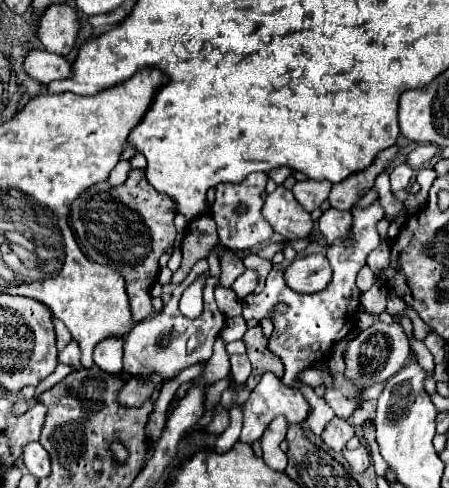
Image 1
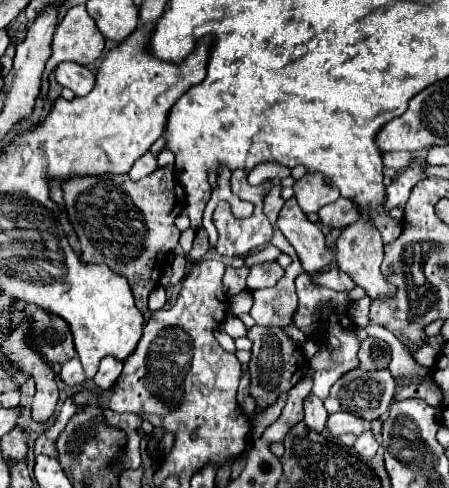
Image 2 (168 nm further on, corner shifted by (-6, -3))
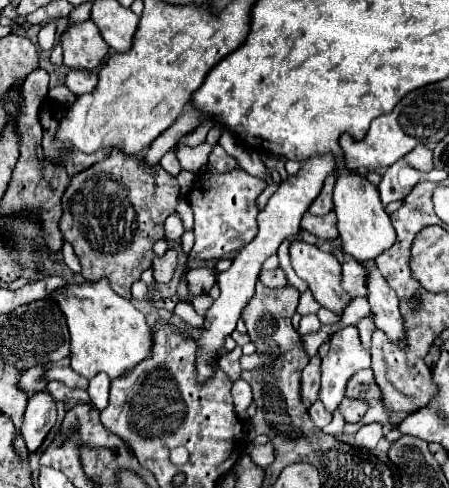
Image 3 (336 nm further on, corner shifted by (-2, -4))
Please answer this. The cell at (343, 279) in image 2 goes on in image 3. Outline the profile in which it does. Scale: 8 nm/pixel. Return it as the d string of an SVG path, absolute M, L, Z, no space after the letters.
M347 257L347 261L343 263L341 283L351 297L367 297L367 269L351 257Z

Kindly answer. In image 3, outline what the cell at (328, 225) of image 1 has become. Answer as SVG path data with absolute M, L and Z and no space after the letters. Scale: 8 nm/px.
M373 261L363 263L369 271L367 289L369 289L369 305L375 313L377 327L391 339L391 343L403 343L405 331L403 331L403 315L399 313L399 299L395 291L387 285L383 275L379 275L379 269Z

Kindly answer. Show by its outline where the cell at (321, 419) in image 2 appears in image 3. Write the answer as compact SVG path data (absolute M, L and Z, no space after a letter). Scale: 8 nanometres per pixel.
M319 399L311 405L309 415L311 415L311 421L317 425L317 429L323 429L323 427L329 425L331 419L333 419L333 413L327 411L327 409L323 407L323 403L319 403Z

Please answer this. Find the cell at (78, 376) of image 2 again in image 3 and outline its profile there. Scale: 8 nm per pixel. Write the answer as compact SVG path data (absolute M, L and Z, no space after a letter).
M51 381L47 385L47 393L53 395L55 401L63 401L63 403L86 403L94 407L87 391L81 389L69 389L67 385L63 385L61 381Z

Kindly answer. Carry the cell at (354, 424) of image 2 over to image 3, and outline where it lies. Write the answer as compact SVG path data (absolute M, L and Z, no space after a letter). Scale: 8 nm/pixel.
M345 397L343 403L339 405L339 409L341 409L341 413L343 413L343 417L345 417L347 423L357 423L367 413L369 405L363 403L363 401L359 401L359 399L347 399Z

